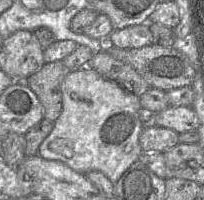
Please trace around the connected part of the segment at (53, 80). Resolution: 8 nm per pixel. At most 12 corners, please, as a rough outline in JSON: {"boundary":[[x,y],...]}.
{"boundary":[[45,63],[27,78],[54,122],[62,112],[61,85],[70,71]]}

